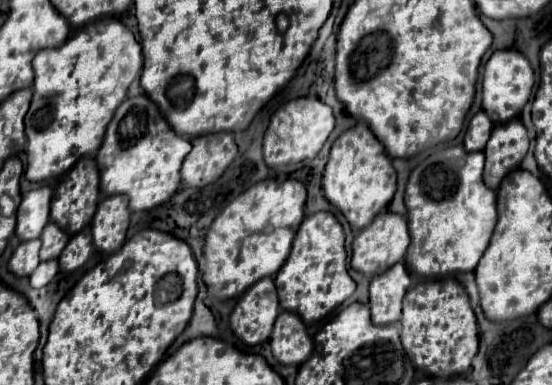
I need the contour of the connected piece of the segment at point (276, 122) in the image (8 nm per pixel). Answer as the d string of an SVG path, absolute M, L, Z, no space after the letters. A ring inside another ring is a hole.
M297 98L281 106L269 122L269 128L263 138L263 158L269 168L285 168L289 164L311 162L319 150L323 148L325 140L329 138L335 126L335 116L327 104L319 98Z

